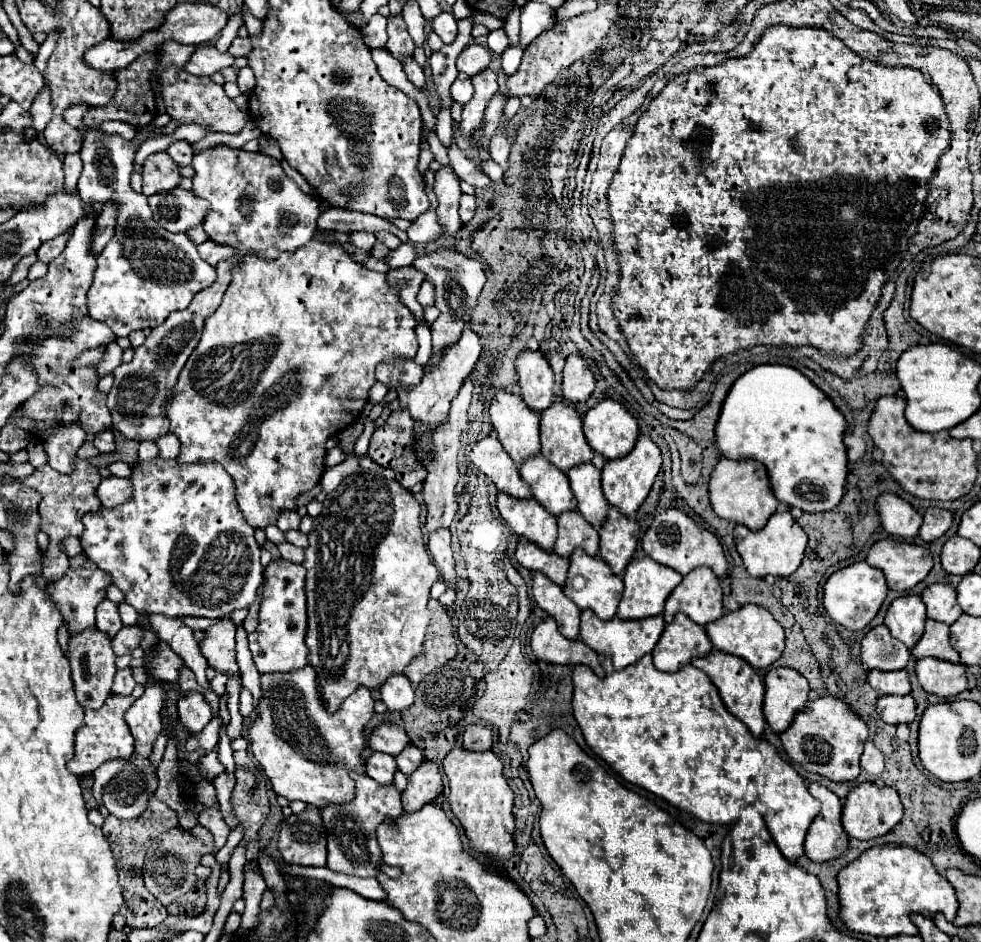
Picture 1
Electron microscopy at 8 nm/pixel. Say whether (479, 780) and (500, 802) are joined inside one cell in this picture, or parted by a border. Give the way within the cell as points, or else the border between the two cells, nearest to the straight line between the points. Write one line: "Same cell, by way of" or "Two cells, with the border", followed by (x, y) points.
Same cell, by way of (495, 787)

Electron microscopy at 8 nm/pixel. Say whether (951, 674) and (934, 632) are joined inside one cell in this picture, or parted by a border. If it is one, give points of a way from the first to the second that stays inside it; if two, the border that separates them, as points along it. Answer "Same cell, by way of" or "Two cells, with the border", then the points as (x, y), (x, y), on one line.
Two cells, with the border (918, 660), (924, 659), (925, 657), (934, 657), (935, 659), (941, 659), (941, 661), (949, 661), (949, 663), (960, 664)

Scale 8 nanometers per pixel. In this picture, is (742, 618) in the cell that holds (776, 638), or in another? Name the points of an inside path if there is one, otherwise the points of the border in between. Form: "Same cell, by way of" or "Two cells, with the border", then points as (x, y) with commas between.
Same cell, by way of (762, 621)

